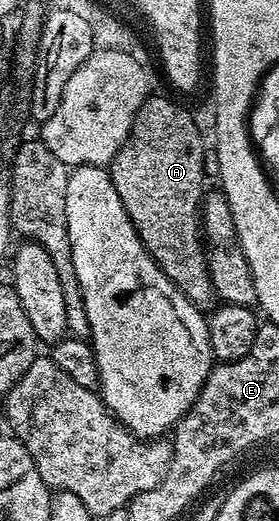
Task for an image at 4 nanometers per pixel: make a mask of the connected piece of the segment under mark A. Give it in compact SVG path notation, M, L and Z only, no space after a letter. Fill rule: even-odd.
M147 97L139 106L126 143L108 163L110 179L154 262L199 308L216 302L200 225L206 146L194 118L170 98Z

